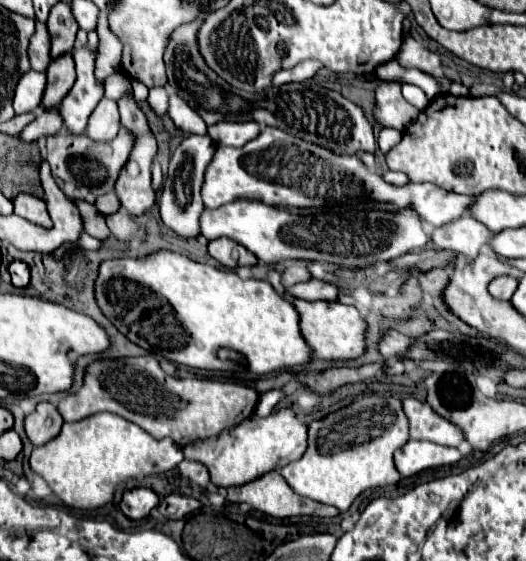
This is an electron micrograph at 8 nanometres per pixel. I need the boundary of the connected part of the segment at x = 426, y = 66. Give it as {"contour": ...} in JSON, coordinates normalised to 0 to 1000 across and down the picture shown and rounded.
{"contour":[[[774,62],[766,70],[762,91],[755,94],[755,109],[762,119],[789,119],[812,134],[819,134],[823,141],[831,141],[831,148],[850,159],[854,144],[838,123],[838,109],[831,94],[819,94],[816,87],[808,87],[800,77],[793,77],[781,62]]]}

